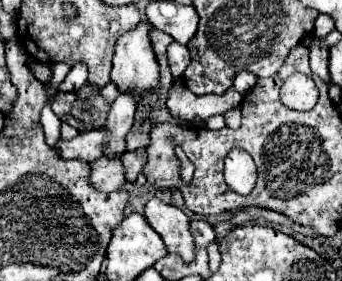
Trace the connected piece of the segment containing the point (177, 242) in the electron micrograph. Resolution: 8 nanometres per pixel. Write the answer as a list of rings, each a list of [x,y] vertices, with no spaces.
[[[151,199],[145,205],[145,217],[161,235],[167,251],[181,255],[185,263],[195,259],[195,241],[189,229],[189,217],[179,207],[163,203],[161,199]]]

